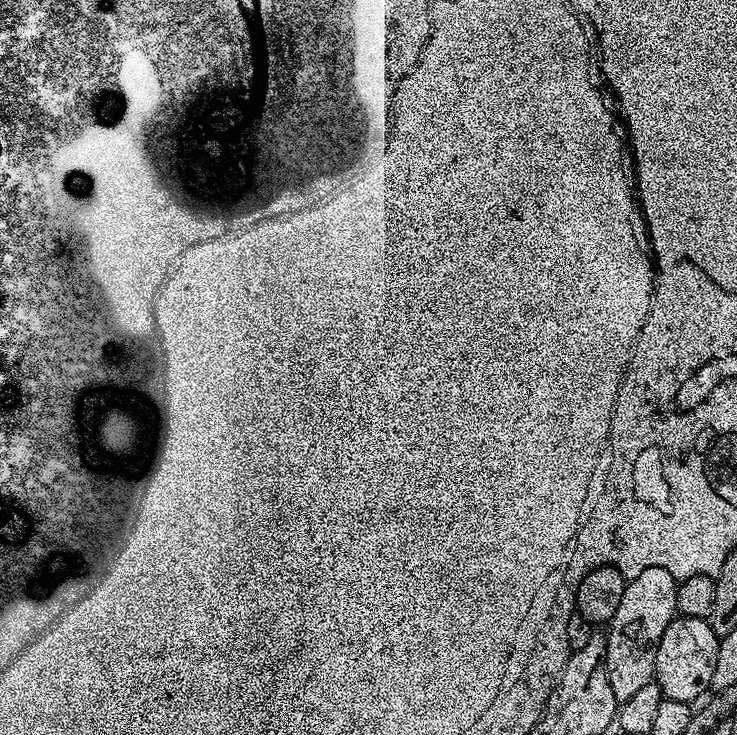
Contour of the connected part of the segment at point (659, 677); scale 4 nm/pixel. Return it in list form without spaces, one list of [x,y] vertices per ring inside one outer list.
[[[677,615],[676,619],[670,622],[670,626],[666,626],[666,634],[662,634],[656,647],[654,682],[662,690],[664,699],[677,700],[683,704],[699,701],[705,695],[703,692],[707,693],[711,689],[714,658],[718,658],[719,645],[720,637],[714,634],[707,620]]]

